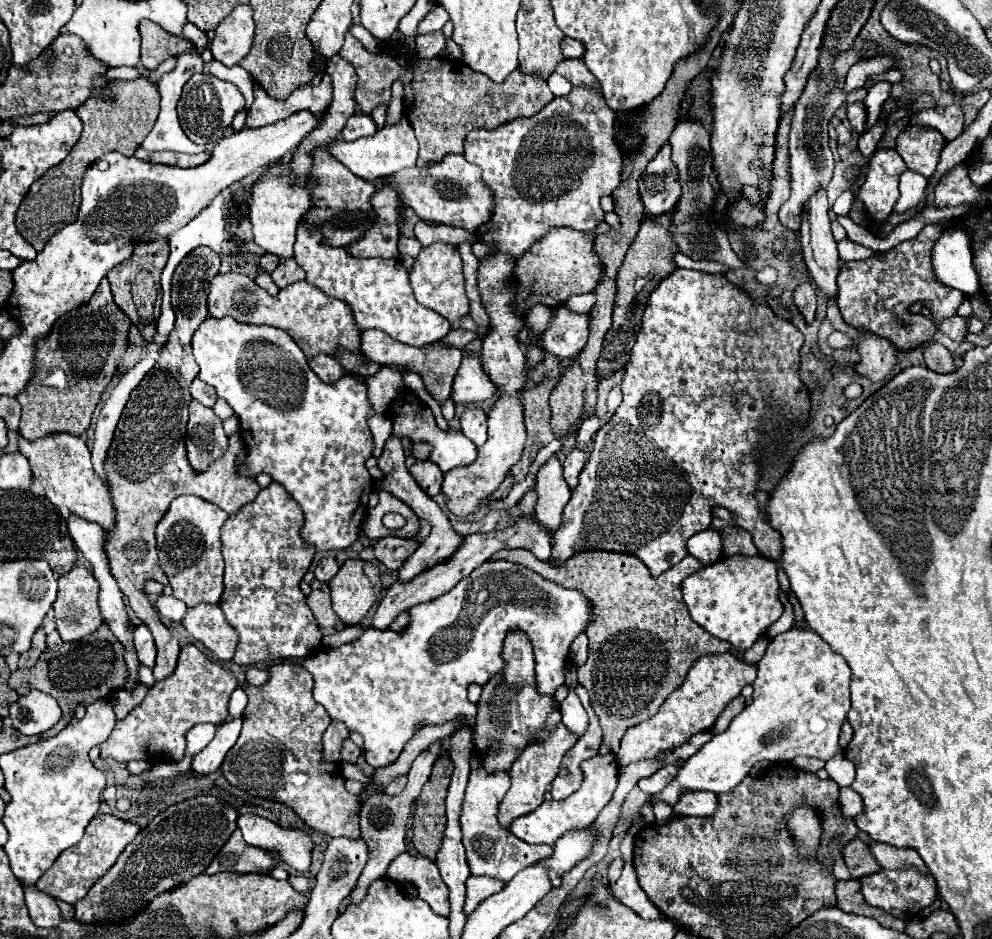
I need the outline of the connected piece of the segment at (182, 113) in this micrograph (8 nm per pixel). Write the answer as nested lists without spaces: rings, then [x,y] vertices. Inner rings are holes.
[[[194,74],[182,92],[182,98],[178,100],[178,118],[186,132],[186,136],[200,146],[210,146],[218,142],[224,136],[224,130],[232,124],[232,118],[238,110],[244,108],[244,96],[240,90],[224,80],[218,80],[212,74]]]

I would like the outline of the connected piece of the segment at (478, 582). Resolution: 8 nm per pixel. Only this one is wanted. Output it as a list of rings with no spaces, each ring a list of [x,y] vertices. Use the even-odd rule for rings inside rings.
[[[496,560],[484,562],[470,576],[462,578],[450,592],[438,596],[436,600],[412,606],[408,614],[410,622],[404,632],[368,626],[358,640],[340,648],[320,648],[302,662],[302,668],[314,678],[314,700],[326,708],[332,720],[346,724],[350,732],[358,732],[364,738],[366,762],[372,768],[392,764],[420,726],[444,724],[460,714],[474,718],[476,706],[468,702],[466,686],[470,682],[482,686],[488,678],[502,670],[504,664],[500,650],[506,632],[512,628],[520,628],[530,636],[536,658],[538,688],[544,694],[554,694],[556,688],[564,684],[562,668],[568,664],[570,644],[580,632],[586,630],[592,608],[588,598],[580,592],[560,588],[526,566]]]

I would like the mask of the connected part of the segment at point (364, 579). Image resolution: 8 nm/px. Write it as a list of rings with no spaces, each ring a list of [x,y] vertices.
[[[348,558],[330,582],[332,608],[344,624],[358,624],[382,592],[378,570],[372,562]]]

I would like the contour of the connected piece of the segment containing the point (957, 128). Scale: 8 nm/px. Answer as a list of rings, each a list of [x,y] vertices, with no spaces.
[[[936,106],[936,108],[922,110],[912,118],[912,124],[936,128],[944,134],[946,140],[954,140],[964,130],[964,118],[960,106],[948,106],[948,108]]]

